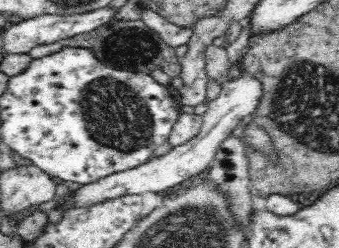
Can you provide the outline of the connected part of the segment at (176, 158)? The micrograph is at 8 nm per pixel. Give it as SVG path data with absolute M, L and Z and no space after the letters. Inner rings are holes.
M240 67L238 79L224 83L219 96L210 100L207 104L208 109L203 115L200 131L192 139L178 145L176 148L172 148L162 156L150 158L142 165L138 165L138 167L104 177L104 179L94 183L82 184L78 190L65 196L65 203L55 208L64 211L68 206L85 206L91 202L104 201L106 198L115 198L126 194L161 193L174 188L185 180L206 172L210 168L212 158L218 149L220 141L230 132L238 130L238 125L240 125L242 119L256 111L258 105L261 104L262 93L264 93L262 80L258 80L250 72L244 71Z

